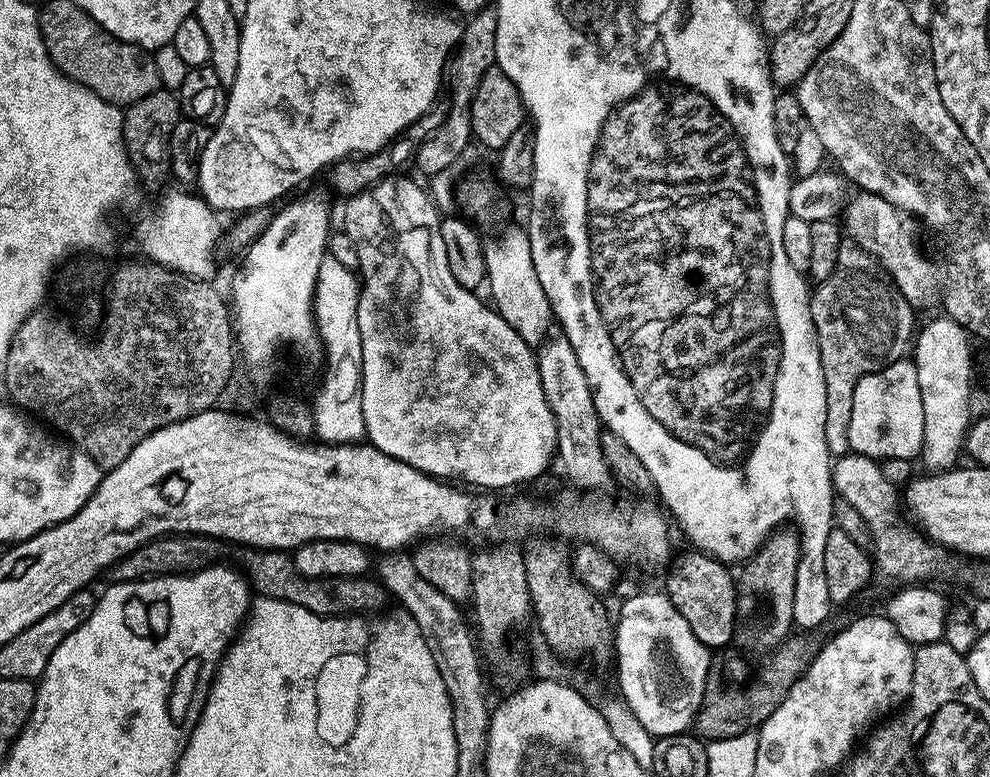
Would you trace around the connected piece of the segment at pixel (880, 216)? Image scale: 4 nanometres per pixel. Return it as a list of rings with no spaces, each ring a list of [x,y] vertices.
[[[860,190],[855,194],[857,196],[853,195],[842,209],[842,228],[847,239],[880,263],[881,269],[887,272],[911,308],[920,310],[932,308],[935,304],[937,307],[942,300],[942,268],[930,257],[924,256],[923,250],[916,245],[913,217],[872,192]]]

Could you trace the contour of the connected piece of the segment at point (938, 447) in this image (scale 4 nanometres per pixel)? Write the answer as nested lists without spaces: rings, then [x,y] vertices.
[[[947,318],[932,320],[914,336],[914,359],[918,370],[918,390],[922,390],[924,441],[919,459],[929,473],[947,472],[957,467],[964,437],[974,419],[972,413],[972,344],[968,329]]]

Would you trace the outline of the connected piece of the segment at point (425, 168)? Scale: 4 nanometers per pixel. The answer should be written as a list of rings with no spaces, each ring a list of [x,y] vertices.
[[[489,6],[483,8],[481,12],[473,12],[463,21],[464,33],[460,35],[460,42],[454,52],[454,59],[450,64],[450,76],[452,72],[452,109],[447,109],[442,126],[438,126],[438,130],[434,130],[434,134],[430,138],[426,138],[426,142],[422,142],[422,146],[416,151],[414,161],[415,167],[420,167],[420,172],[424,178],[431,178],[439,174],[447,167],[454,166],[467,150],[468,143],[473,143],[472,135],[472,119],[470,118],[470,106],[472,105],[472,95],[474,90],[478,90],[478,82],[482,82],[482,74],[486,74],[486,70],[490,70],[496,63],[496,35],[498,34],[498,18],[496,17],[495,7]]]

